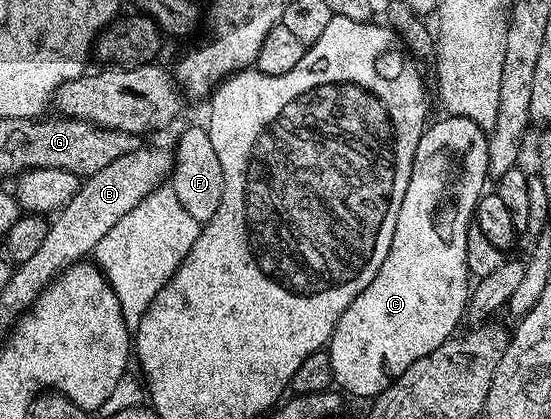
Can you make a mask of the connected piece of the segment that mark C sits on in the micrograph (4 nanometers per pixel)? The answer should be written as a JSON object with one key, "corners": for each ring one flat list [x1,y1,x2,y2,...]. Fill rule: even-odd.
{"corners":[[444,116,441,119,441,122,436,122,433,126,431,123,425,129,423,136,418,140,418,148,414,152,414,164,412,165,410,184,406,184,406,196,402,196,402,208,398,208,398,224,394,224,394,240,390,240,390,252,386,256,386,260,382,260,380,273,374,276,374,280,370,280,370,284,366,284,366,288,362,288,362,292,358,292,358,296,354,296,350,308,346,308,346,312,342,312,342,316,332,333,332,340,326,347,330,356,332,377,335,385,345,395,351,396,353,394,354,397,365,398,365,400,375,398,376,395,380,394,394,380,398,380,398,376,402,376,402,372,406,372,406,368,410,368,410,364,414,364,414,360,422,360,422,356,434,352,434,348,438,348,446,339,453,337,457,333,457,330,455,324,452,322,463,323,465,321,465,307,468,305,470,295,470,282,468,284,468,280,470,281,470,273,468,269,468,257,466,256,466,236,468,235,468,227,473,225,474,211,480,195,485,193,486,190,484,178,487,179,489,177,489,135,485,131,477,128,474,120,454,118,451,116]]}

